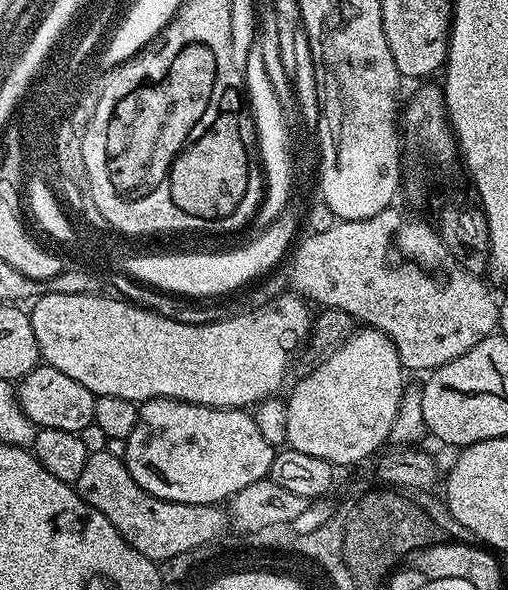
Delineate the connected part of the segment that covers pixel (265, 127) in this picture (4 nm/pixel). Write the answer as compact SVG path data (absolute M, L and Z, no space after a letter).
M256 35L248 49L248 57L242 64L242 83L246 85L246 95L252 109L255 135L258 136L259 162L262 165L264 194L258 210L254 214L254 223L260 229L270 226L276 217L283 214L289 206L292 189L292 159L290 157L290 129L284 113L284 101L276 93L272 81L268 80L268 71L264 64L264 49L261 36Z

